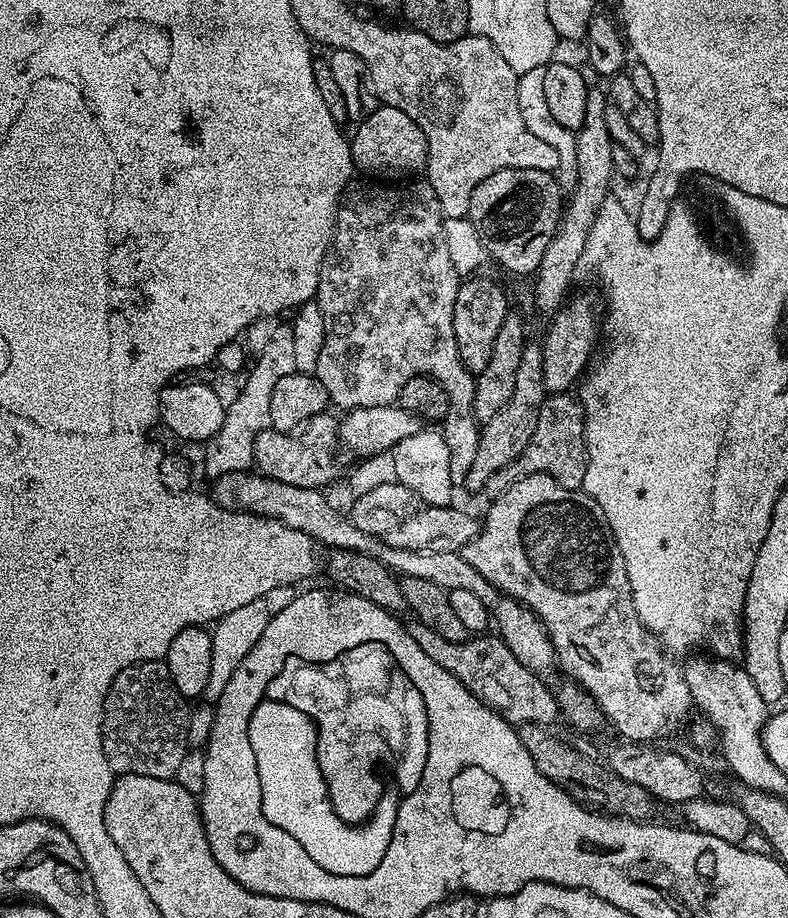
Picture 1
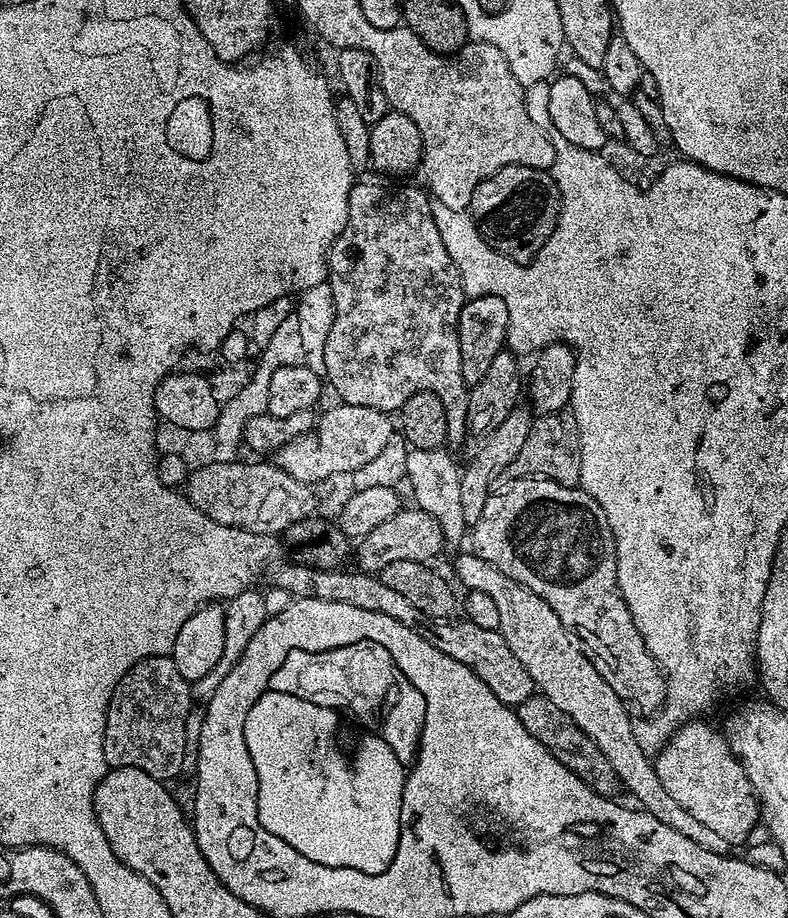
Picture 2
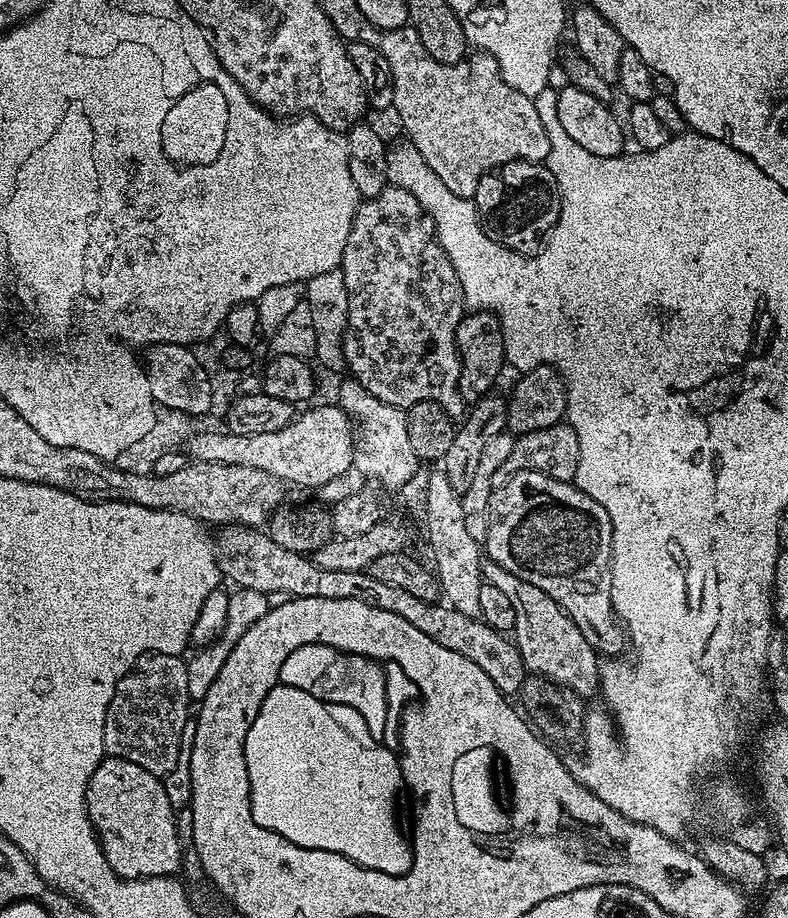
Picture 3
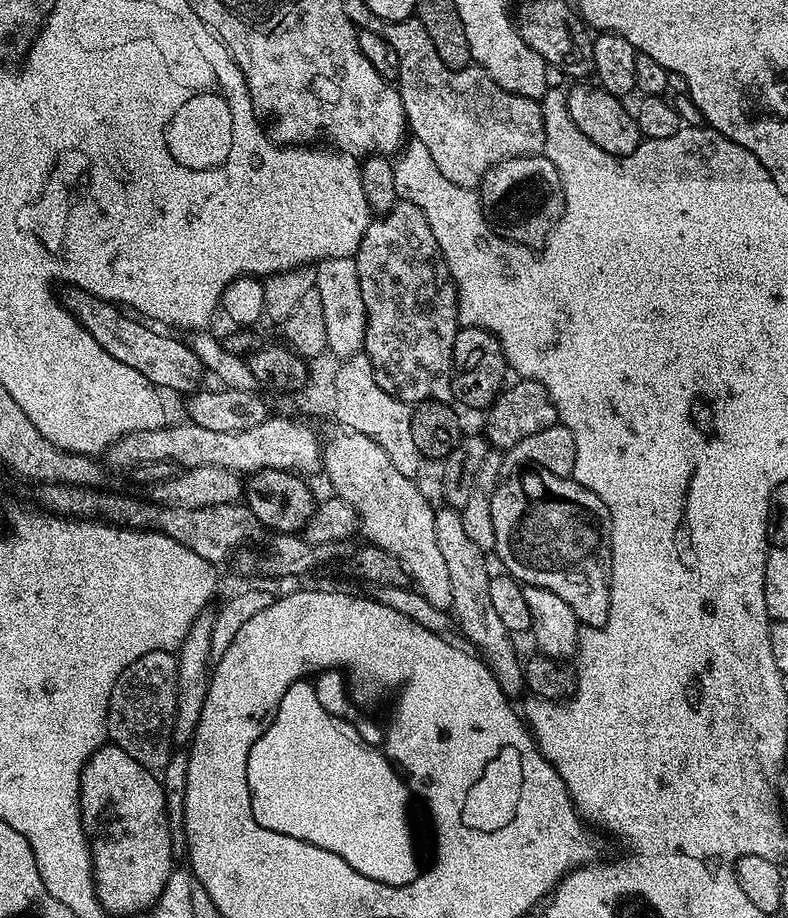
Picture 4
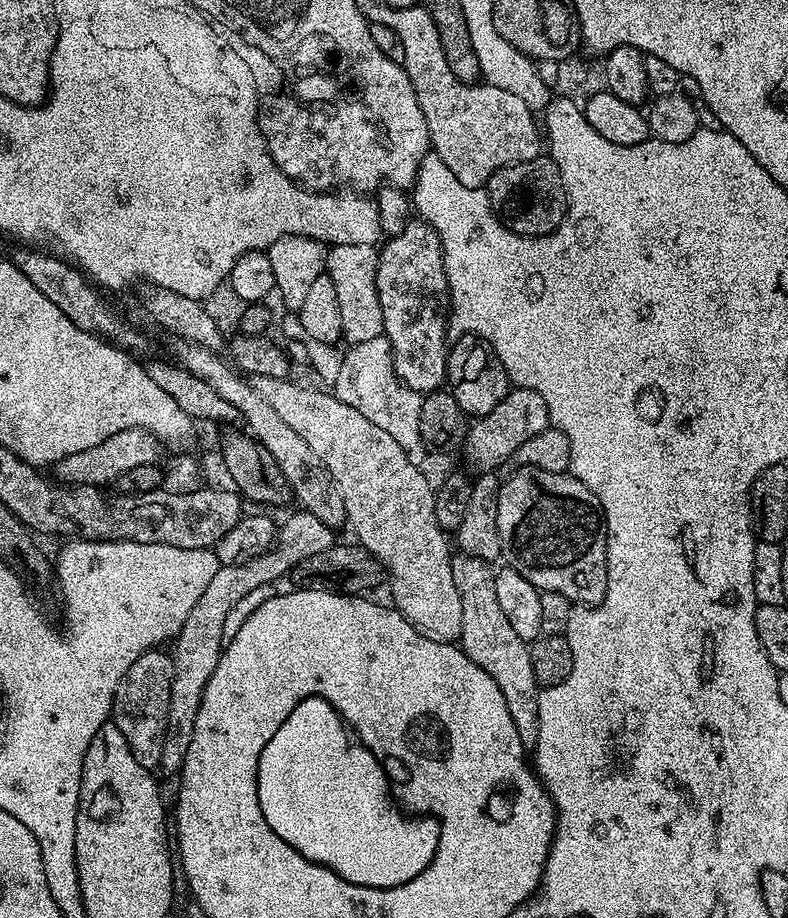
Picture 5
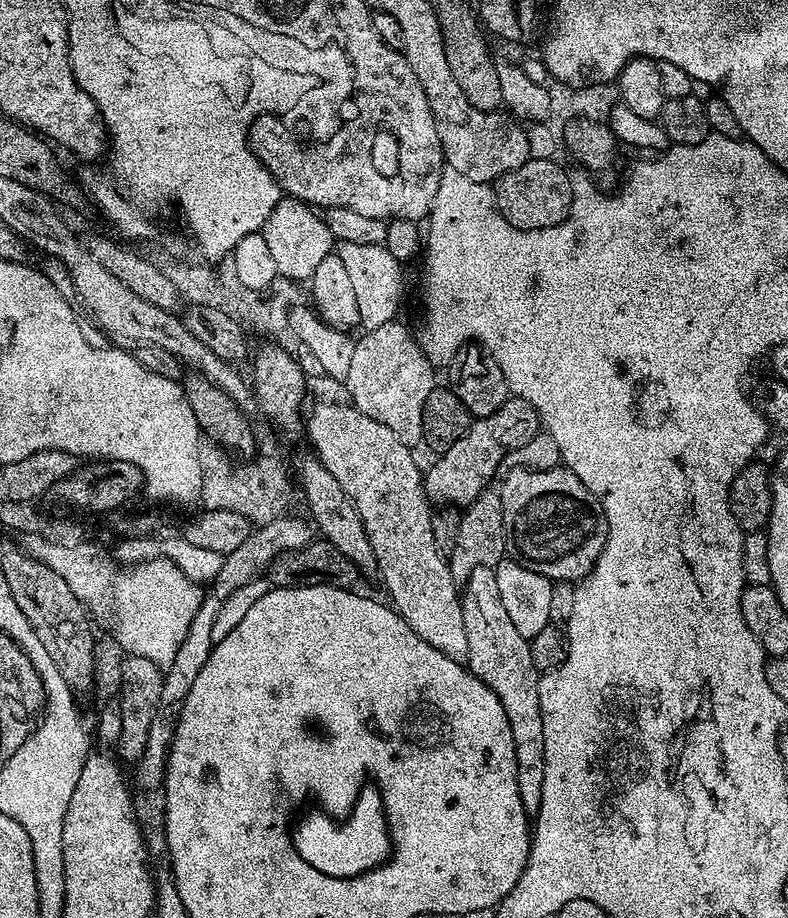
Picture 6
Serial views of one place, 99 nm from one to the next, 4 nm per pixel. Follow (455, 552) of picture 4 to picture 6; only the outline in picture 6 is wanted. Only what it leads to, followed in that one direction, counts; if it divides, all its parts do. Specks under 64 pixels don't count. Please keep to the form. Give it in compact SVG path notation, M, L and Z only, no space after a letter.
M479 568L470 574L462 586L460 605L464 611L464 629L468 643L467 668L473 672L502 702L506 710L506 722L510 722L510 734L514 734L514 758L518 762L518 790L522 794L524 808L529 814L540 811L542 802L542 778L546 770L544 735L542 734L542 710L538 702L538 686L541 673L536 671L534 658L530 658L529 637L518 634L514 622L510 622L498 591L495 568Z

